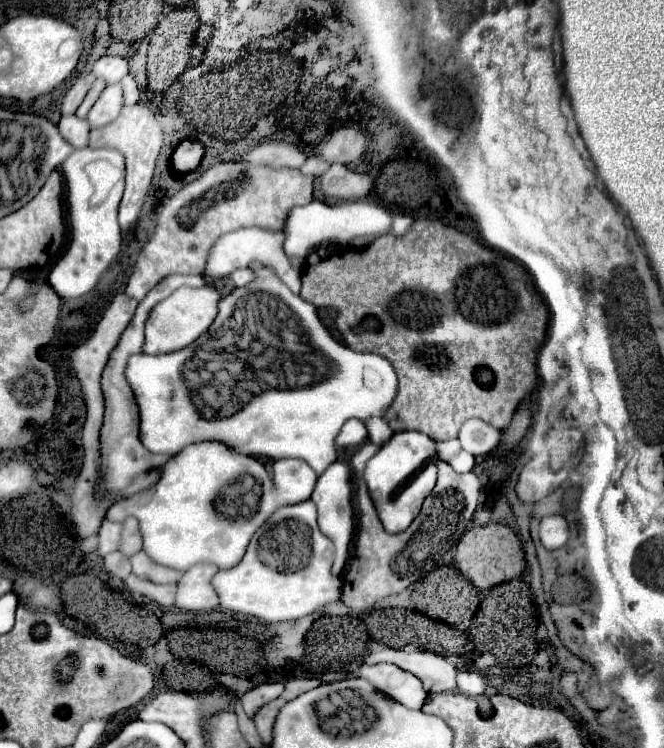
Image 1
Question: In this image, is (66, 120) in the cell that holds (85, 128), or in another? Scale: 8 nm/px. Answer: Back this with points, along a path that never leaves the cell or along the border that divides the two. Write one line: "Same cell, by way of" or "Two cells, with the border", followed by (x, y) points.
Same cell, by way of (76, 125)

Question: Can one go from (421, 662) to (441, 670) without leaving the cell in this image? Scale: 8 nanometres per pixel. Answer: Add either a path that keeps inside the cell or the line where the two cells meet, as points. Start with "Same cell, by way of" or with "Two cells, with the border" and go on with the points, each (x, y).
Same cell, by way of (431, 669)

